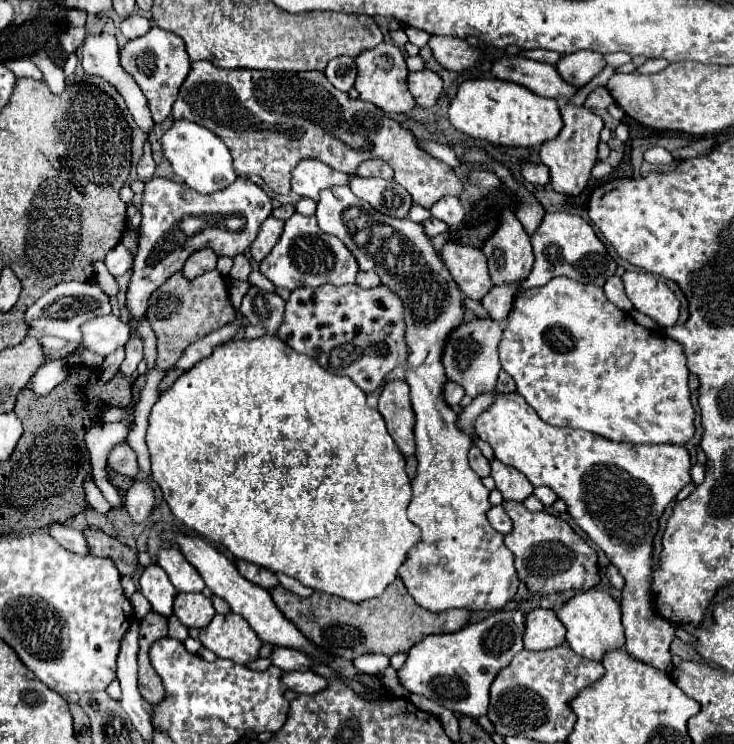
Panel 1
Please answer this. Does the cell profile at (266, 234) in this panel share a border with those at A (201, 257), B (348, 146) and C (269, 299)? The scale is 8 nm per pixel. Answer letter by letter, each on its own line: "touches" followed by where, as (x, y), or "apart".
A: apart
B: apart
C: apart

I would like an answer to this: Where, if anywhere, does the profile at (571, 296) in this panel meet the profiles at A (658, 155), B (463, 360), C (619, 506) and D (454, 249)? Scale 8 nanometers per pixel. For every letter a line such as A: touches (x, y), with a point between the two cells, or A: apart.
A: apart
B: touches (498, 346)
C: touches (589, 431)
D: apart

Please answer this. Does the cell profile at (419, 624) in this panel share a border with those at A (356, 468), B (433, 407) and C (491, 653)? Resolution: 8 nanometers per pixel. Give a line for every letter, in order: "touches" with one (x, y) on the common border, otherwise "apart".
A: touches (353, 601)
B: touches (425, 607)
C: touches (437, 633)

